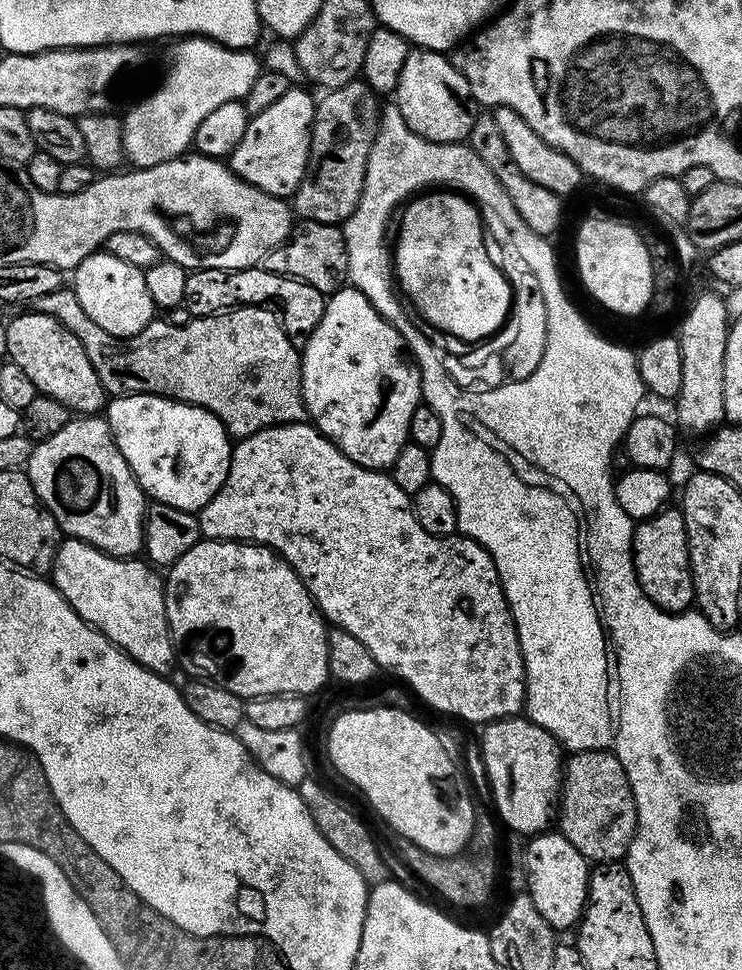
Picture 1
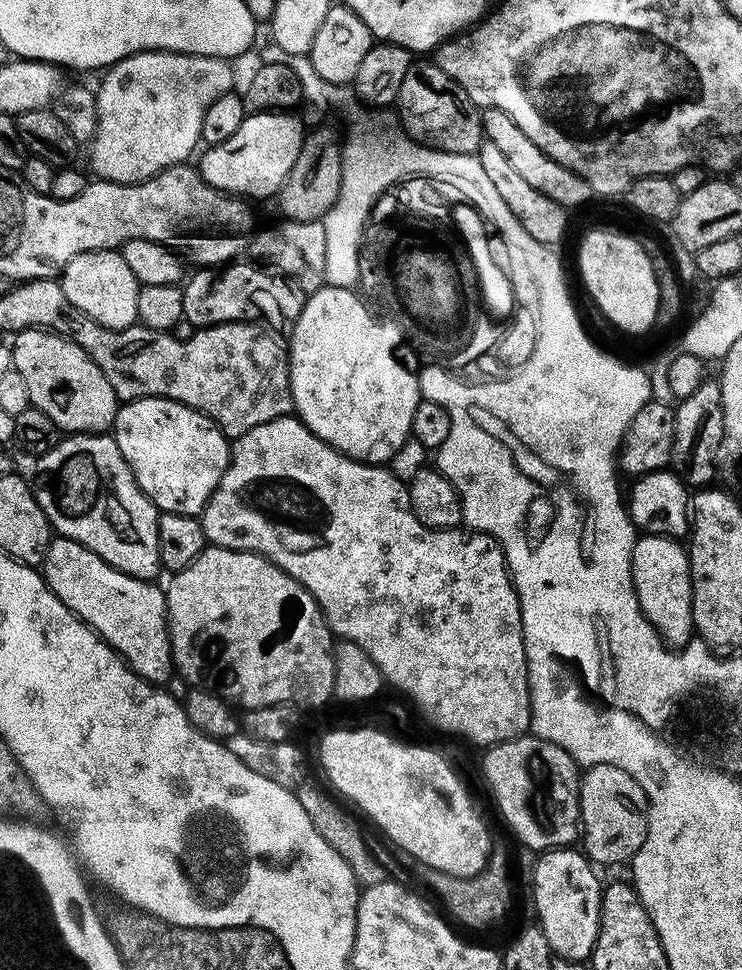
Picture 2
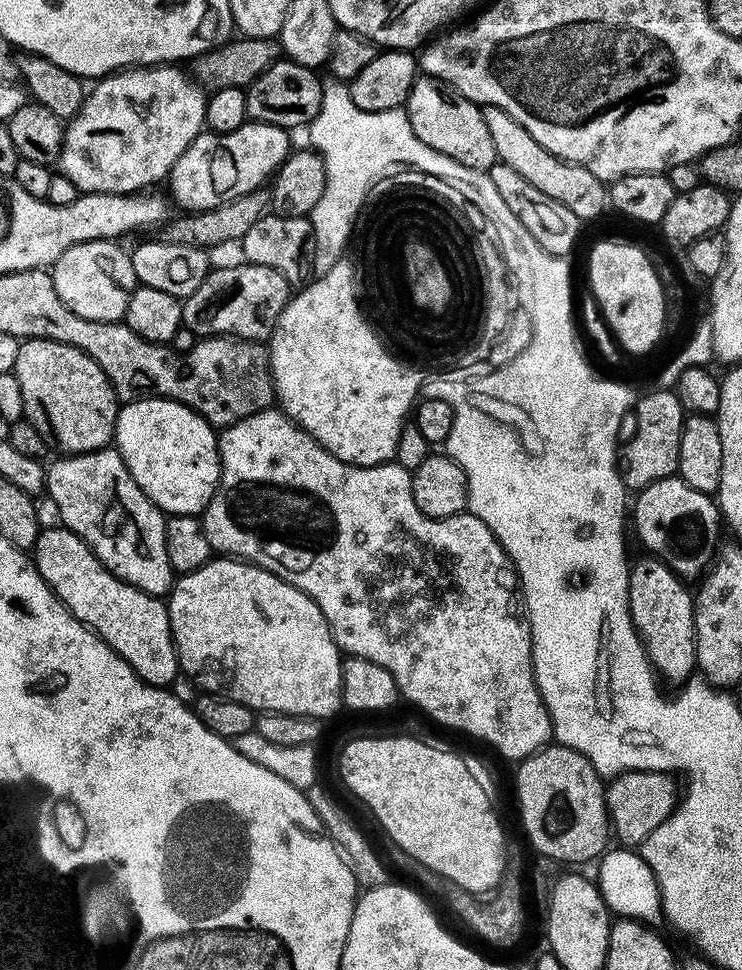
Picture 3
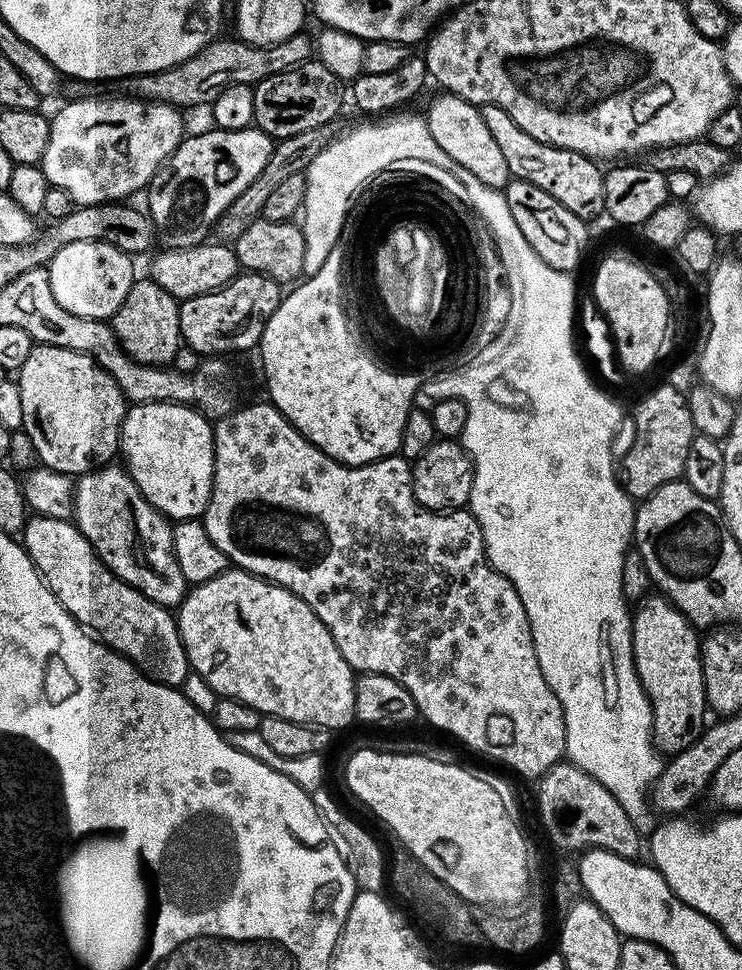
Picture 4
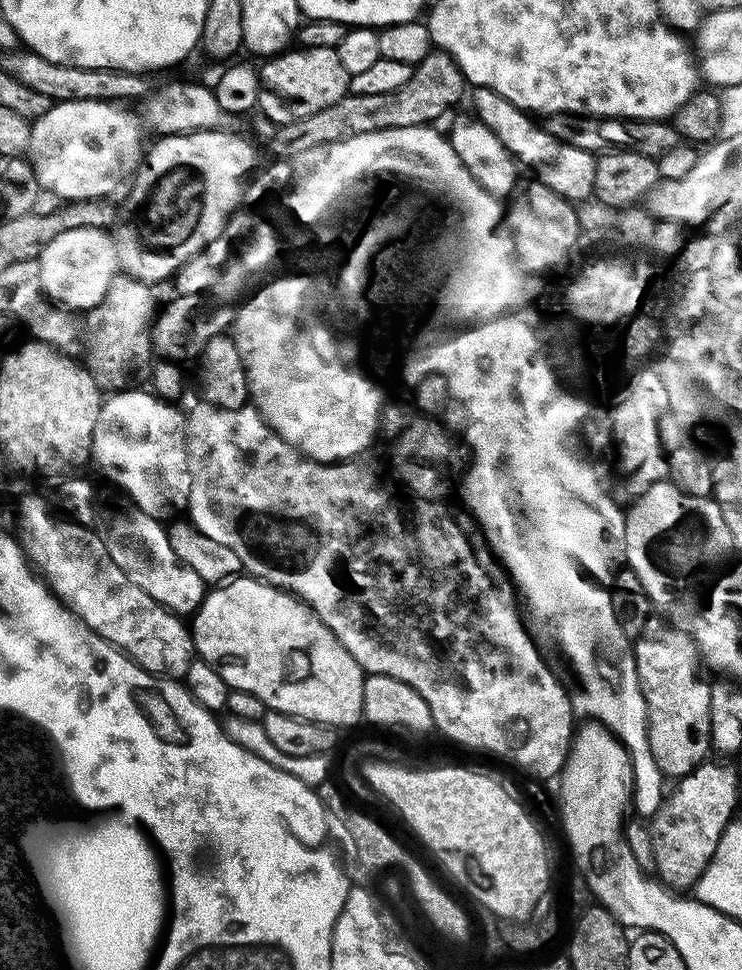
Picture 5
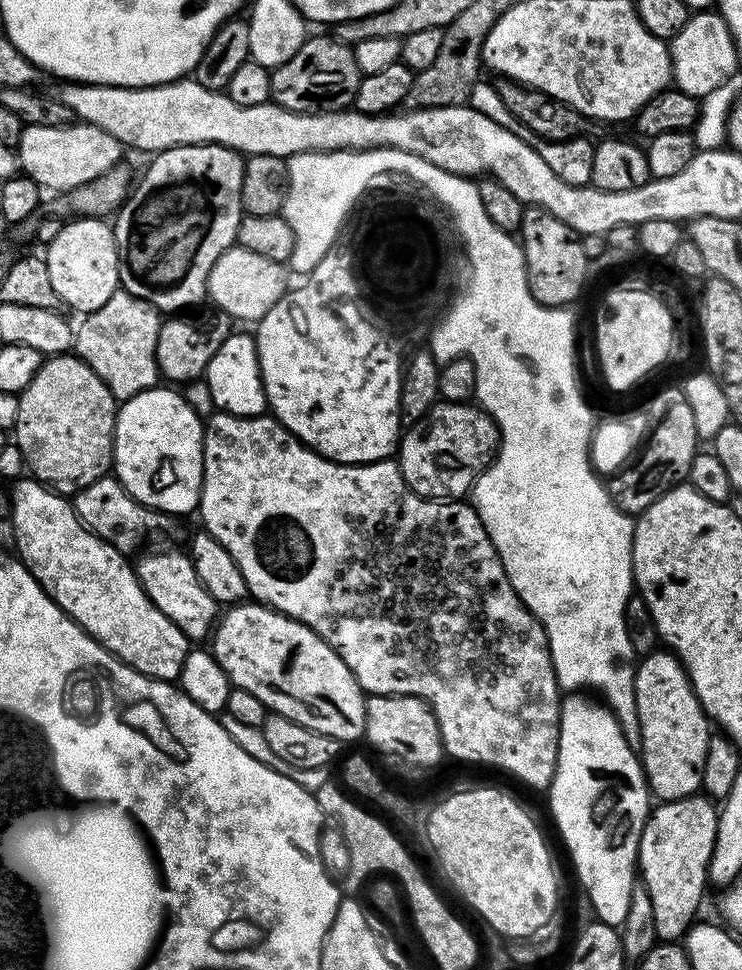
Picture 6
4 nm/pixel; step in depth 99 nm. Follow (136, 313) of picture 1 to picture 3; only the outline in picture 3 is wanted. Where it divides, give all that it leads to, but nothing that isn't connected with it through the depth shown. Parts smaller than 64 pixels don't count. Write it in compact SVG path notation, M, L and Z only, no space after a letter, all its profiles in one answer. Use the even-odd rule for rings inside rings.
M91 240L70 246L51 265L50 275L54 282L54 290L58 290L58 298L64 303L73 316L80 316L83 320L102 320L105 322L120 322L124 320L124 311L132 297L132 291L138 287L132 257L127 251L119 248L119 243L110 240Z

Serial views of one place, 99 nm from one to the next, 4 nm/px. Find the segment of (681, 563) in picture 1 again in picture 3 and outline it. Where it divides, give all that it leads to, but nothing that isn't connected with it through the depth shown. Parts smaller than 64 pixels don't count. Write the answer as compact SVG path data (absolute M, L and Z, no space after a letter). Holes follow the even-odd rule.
M645 555L645 560L640 560L628 569L628 609L632 615L632 625L644 643L644 652L648 661L665 681L673 680L676 686L683 685L697 671L696 666L696 631L694 630L694 596L683 579L677 576L670 566L655 556Z

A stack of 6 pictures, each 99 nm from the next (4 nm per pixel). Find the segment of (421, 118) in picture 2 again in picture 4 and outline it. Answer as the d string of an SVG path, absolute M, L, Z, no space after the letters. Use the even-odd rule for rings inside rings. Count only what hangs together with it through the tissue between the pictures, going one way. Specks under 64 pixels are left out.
M440 94L436 101L428 108L426 121L434 142L442 148L458 164L465 168L470 174L494 189L503 190L507 188L510 179L508 170L508 156L502 145L496 141L494 133L488 129L484 116L479 107L451 94Z

